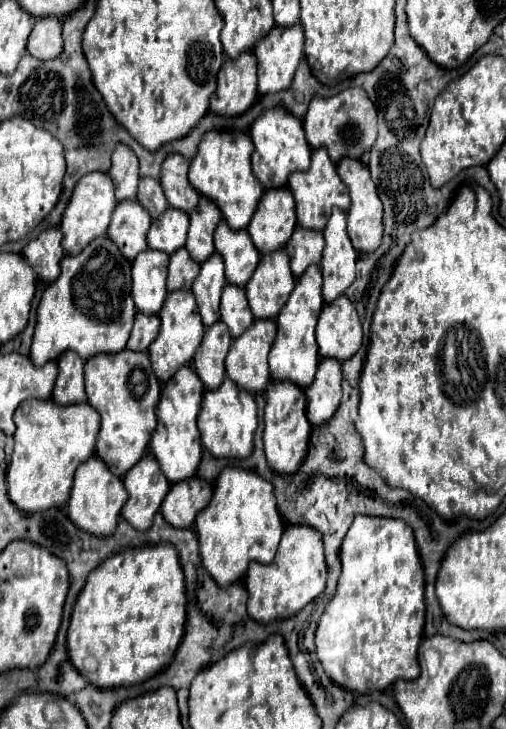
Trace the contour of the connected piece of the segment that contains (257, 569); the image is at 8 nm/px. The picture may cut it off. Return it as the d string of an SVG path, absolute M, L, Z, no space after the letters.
M286 526L282 534L282 542L278 546L276 558L270 564L256 564L252 562L246 572L246 590L250 594L248 598L248 616L260 624L268 624L278 618L292 618L296 616L308 602L318 598L326 588L326 562L324 562L324 550L322 550L322 538L318 530L310 530L310 526Z

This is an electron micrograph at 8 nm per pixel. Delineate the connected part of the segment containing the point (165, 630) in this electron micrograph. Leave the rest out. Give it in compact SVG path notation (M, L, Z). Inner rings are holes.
M148 544L124 548L90 572L82 594L76 600L68 628L68 656L74 668L98 688L118 688L140 684L158 674L176 654L178 638L186 624L186 588L178 552L172 544Z

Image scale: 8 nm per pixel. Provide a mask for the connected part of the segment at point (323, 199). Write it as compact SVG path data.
M322 148L312 152L312 164L306 172L290 174L288 188L292 190L294 200L296 200L298 226L308 228L308 230L324 230L334 206L338 206L344 212L350 208L350 194L346 190L346 184L340 180L340 176L336 174L336 166L328 158L326 150L322 150Z

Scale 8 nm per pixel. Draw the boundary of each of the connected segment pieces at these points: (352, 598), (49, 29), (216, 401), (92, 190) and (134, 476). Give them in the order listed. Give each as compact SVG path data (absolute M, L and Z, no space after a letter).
M358 514L342 542L342 574L336 594L328 602L316 630L316 656L326 674L342 688L358 694L386 690L396 680L414 680L420 674L418 646L422 640L426 604L424 604L424 568L416 550L412 528L406 520L374 518Z
M42 18L36 22L30 38L28 52L38 60L52 60L62 54L62 20Z
M230 378L218 390L206 390L206 398L202 400L202 414L198 416L198 428L202 430L202 444L204 448L216 458L248 458L254 448L254 432L258 428L256 418L256 402L248 390L238 388Z
M86 174L86 178L78 180L78 186L74 188L74 194L70 198L70 204L64 210L60 228L64 234L64 242L62 248L68 254L80 254L94 238L106 236L108 224L110 224L110 216L116 208L116 198L114 198L114 184L110 180L108 174Z
M146 454L124 476L124 486L128 490L128 500L122 506L122 516L136 530L148 530L162 504L162 498L166 496L166 490L170 488L170 482L162 474L156 458Z

